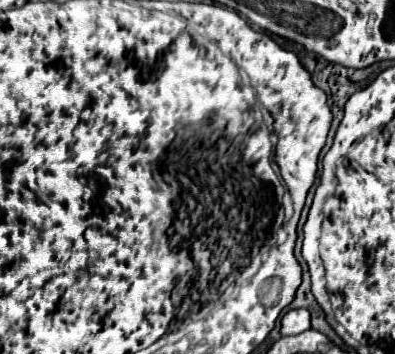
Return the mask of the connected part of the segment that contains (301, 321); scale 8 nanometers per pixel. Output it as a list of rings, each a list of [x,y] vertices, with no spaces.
[[[291,309],[281,319],[281,335],[299,335],[307,329],[311,329],[307,309]]]

